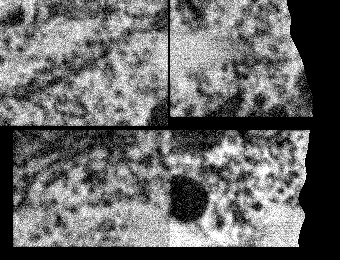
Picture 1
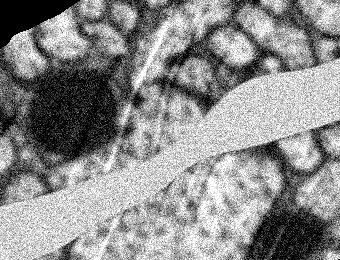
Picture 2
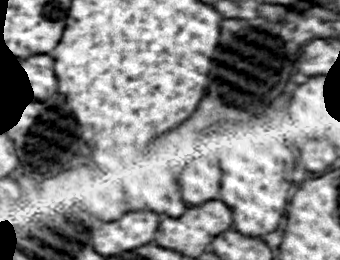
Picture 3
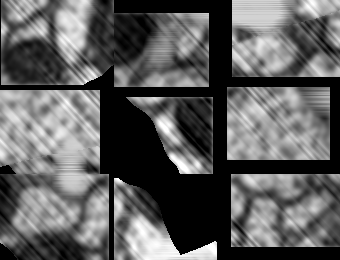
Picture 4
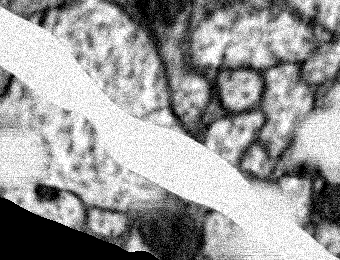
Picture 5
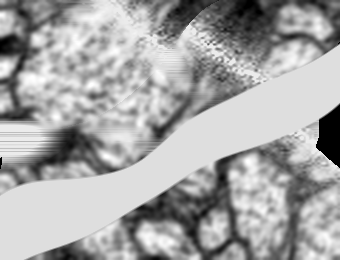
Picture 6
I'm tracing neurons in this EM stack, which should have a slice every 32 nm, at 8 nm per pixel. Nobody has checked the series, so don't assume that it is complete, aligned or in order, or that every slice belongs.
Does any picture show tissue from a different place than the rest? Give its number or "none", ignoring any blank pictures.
1

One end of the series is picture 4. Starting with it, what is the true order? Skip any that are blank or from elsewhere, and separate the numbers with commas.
4, 2, 6, 3, 5

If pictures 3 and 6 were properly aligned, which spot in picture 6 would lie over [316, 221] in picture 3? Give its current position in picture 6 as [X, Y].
[322, 224]

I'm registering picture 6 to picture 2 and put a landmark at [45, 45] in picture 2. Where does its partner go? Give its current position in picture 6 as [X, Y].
[295, 41]

